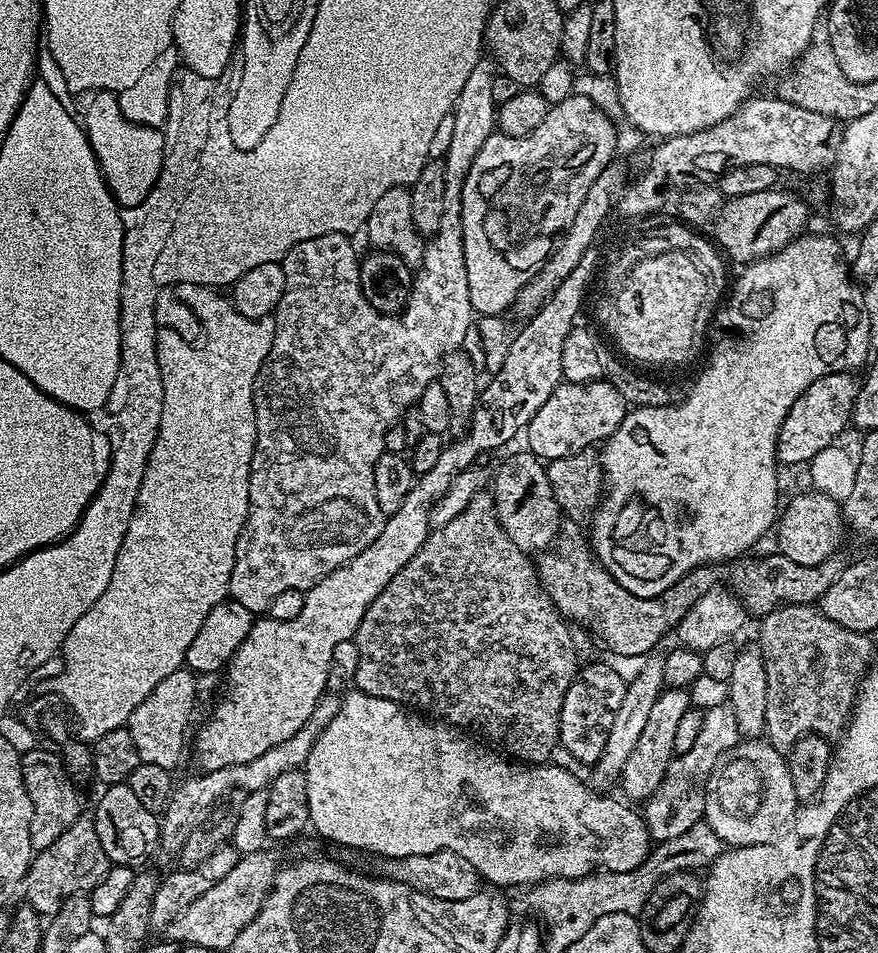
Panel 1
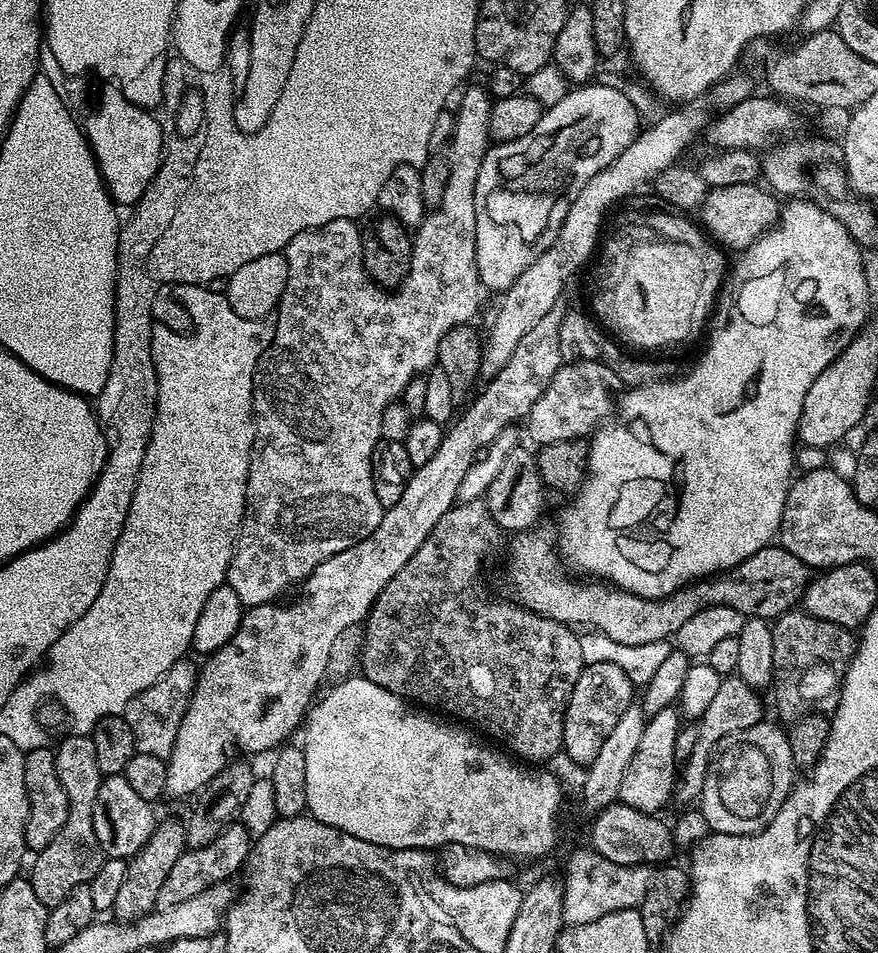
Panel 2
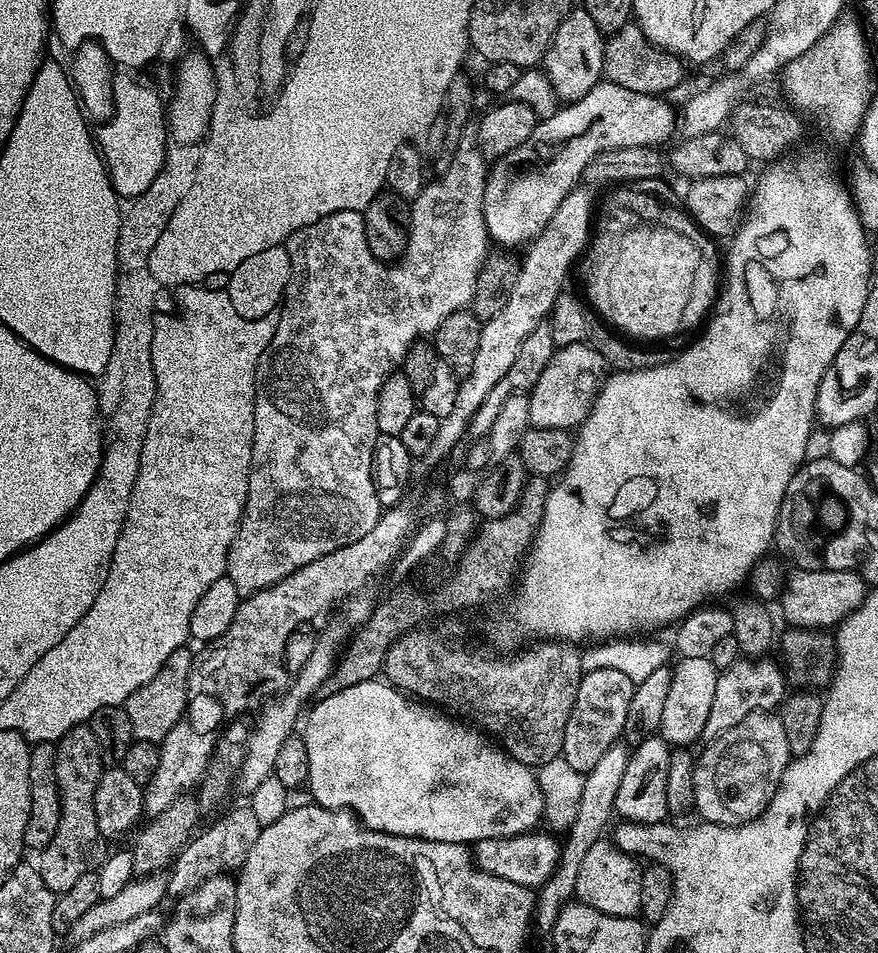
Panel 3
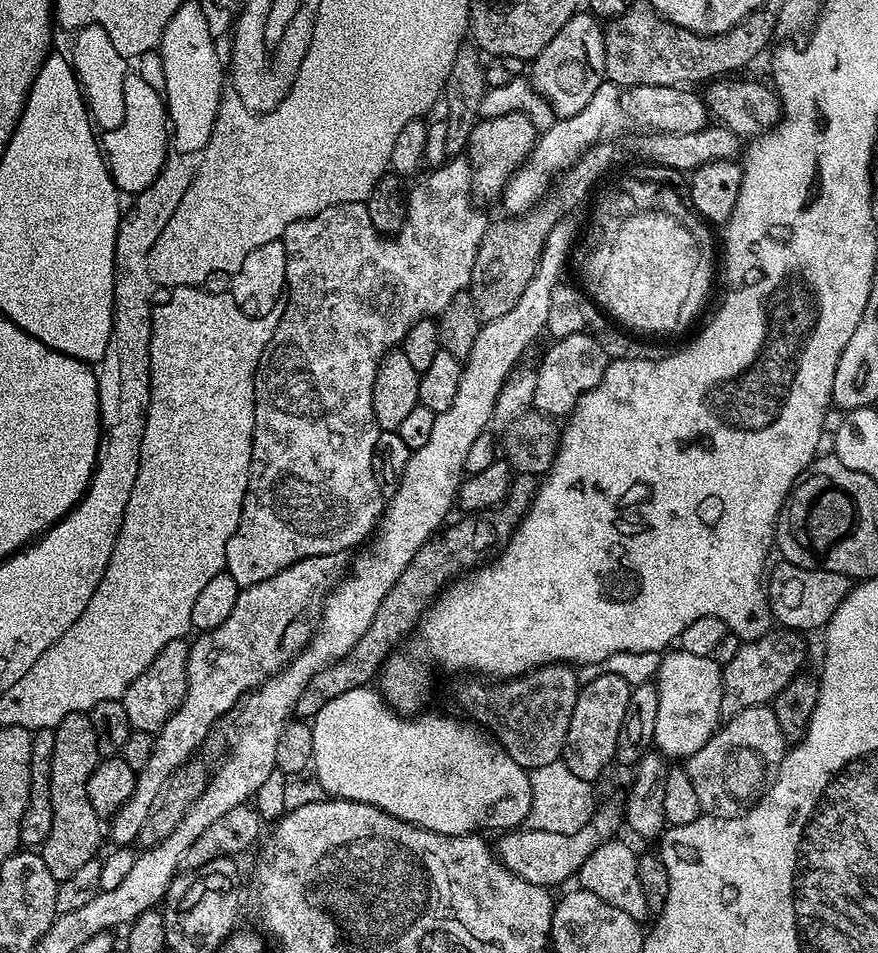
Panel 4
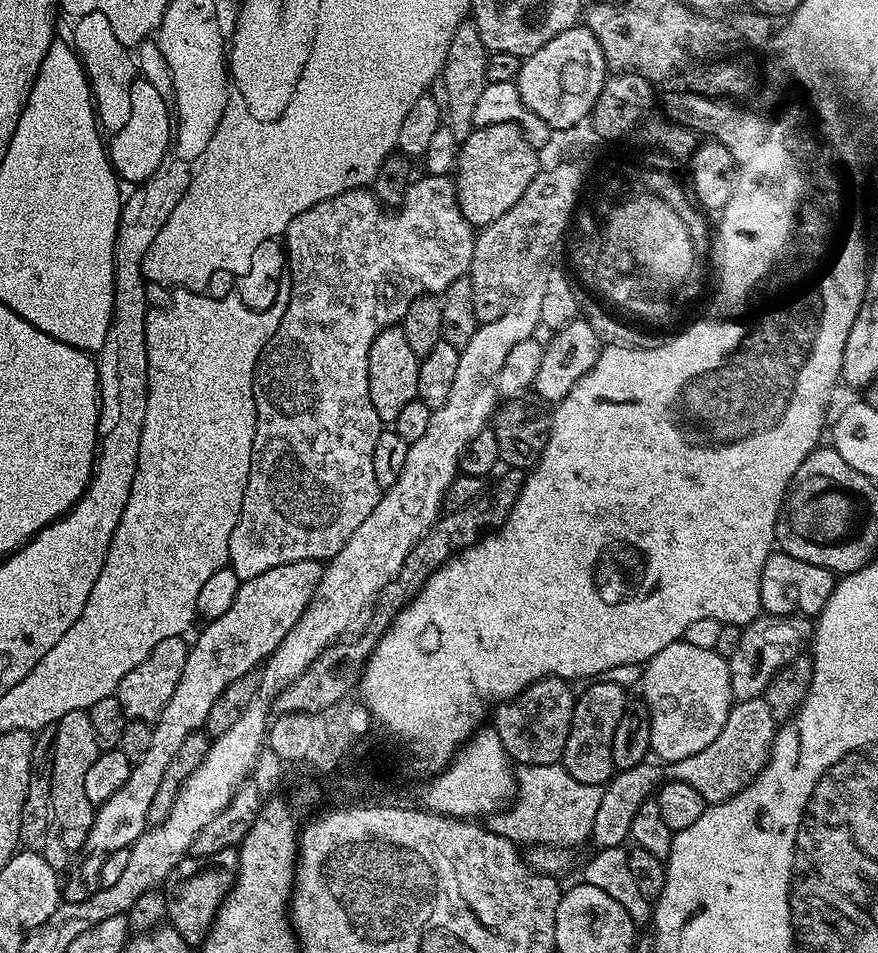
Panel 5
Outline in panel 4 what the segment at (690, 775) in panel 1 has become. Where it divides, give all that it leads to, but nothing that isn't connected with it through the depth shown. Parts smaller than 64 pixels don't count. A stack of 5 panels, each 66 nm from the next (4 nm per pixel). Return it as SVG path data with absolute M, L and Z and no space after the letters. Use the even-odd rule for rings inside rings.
M769 634L741 643L738 654L723 665L721 678L721 717L727 718L742 710L750 710L750 706L759 704L771 705L781 690L798 675L804 664L804 644L799 635Z

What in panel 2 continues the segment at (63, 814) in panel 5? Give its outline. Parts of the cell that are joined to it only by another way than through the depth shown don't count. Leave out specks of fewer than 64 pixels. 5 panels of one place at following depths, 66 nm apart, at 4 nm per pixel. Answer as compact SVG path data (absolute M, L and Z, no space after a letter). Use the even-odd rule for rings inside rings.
M68 734L60 745L55 745L56 773L62 782L62 790L66 790L68 813L66 822L62 822L62 830L58 830L50 838L50 842L41 852L35 853L30 881L34 893L47 909L58 906L70 890L88 884L98 874L106 859L100 849L98 834L94 834L94 802L98 798L98 786L101 782L98 770L98 753L94 751L94 742L88 734Z

